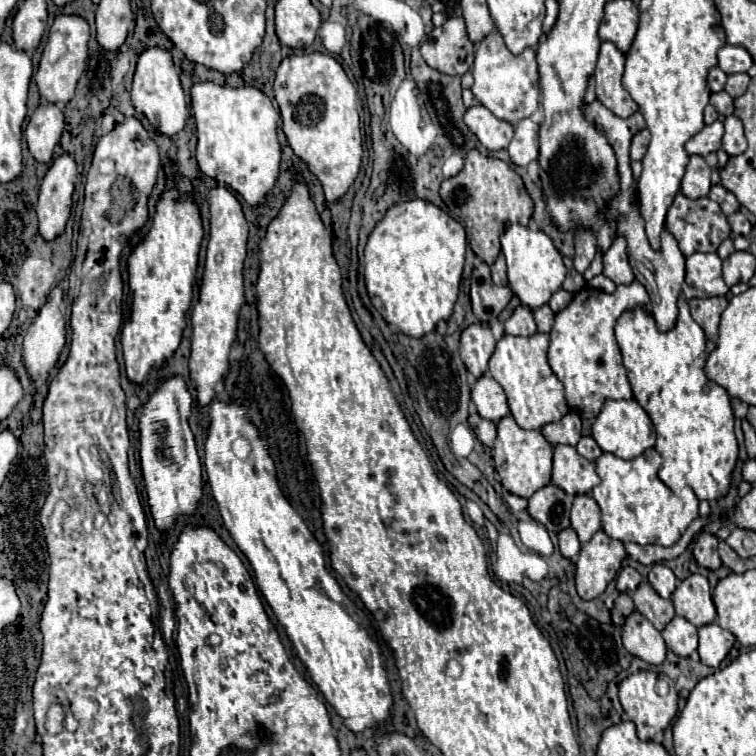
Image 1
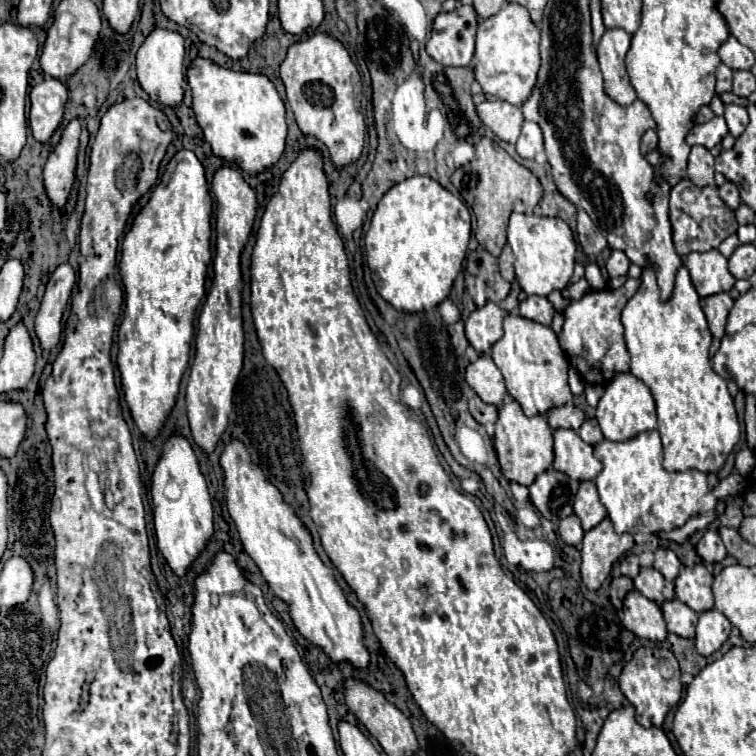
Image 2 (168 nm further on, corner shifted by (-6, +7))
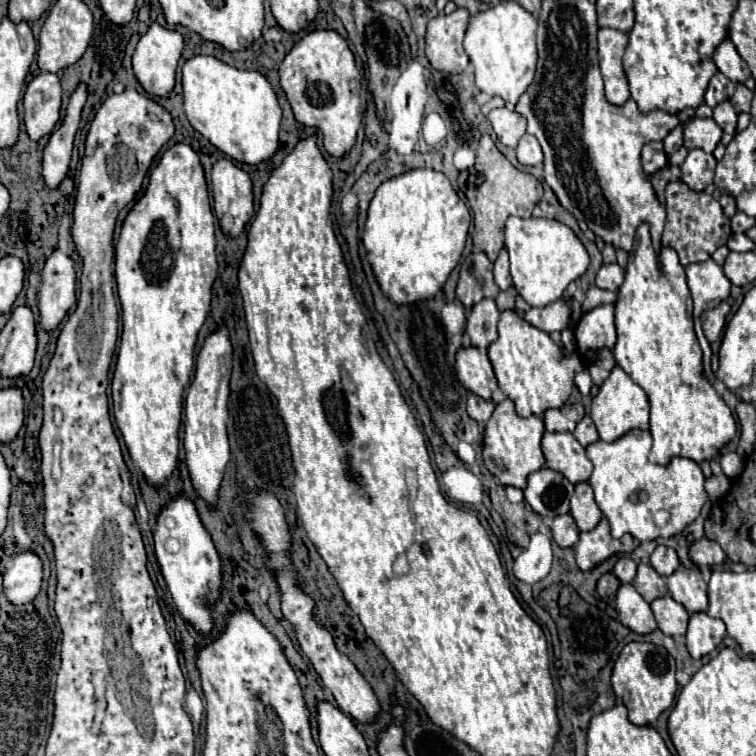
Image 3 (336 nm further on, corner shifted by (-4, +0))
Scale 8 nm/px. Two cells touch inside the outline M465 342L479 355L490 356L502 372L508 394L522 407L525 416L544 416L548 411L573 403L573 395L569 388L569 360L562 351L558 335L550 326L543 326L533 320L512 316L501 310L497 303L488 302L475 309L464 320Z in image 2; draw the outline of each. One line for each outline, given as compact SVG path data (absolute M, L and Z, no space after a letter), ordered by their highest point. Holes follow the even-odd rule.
M488 302L475 309L464 320L465 342L479 355L491 355L491 348L502 338L505 311L497 303Z
M505 315L503 320L503 335L491 348L493 360L502 372L508 394L522 407L525 416L544 416L548 411L573 403L573 395L569 388L569 360L562 351L558 335L550 326L543 326L522 316Z

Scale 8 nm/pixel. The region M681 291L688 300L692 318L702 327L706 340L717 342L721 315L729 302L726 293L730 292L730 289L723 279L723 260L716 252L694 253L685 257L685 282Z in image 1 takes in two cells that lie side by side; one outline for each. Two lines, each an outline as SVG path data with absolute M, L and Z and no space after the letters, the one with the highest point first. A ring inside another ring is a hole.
M716 252L685 257L685 282L681 291L686 300L726 296L730 292L723 279L723 260Z
M726 296L688 300L692 318L702 327L706 340L717 342L721 315L726 310L728 302Z

